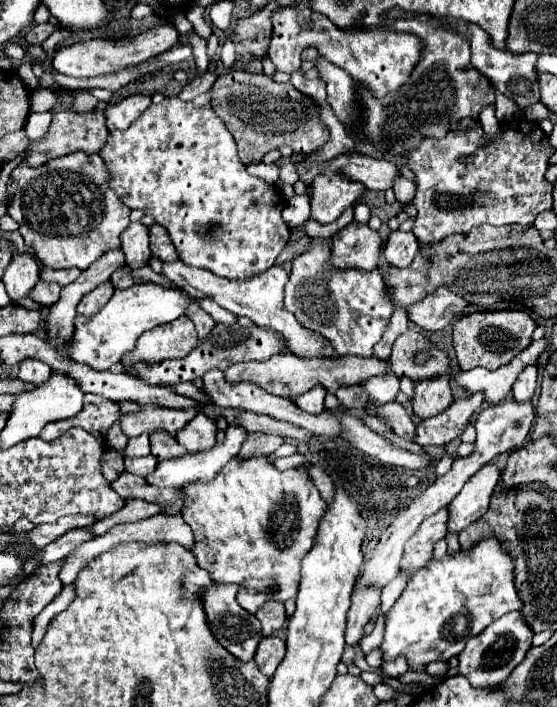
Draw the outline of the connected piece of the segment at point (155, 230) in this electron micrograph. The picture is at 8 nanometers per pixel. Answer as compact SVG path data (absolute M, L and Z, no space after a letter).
M160 224L150 226L150 250L152 250L152 254L158 256L160 260L172 262L172 260L178 258L178 252L176 252L176 248L174 248L174 244L172 244L168 232L166 232L164 226L160 226Z

